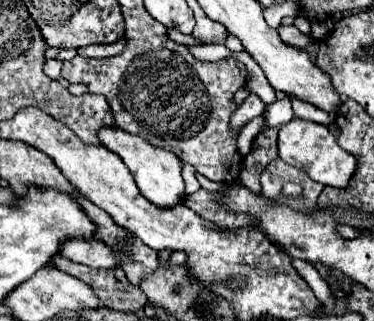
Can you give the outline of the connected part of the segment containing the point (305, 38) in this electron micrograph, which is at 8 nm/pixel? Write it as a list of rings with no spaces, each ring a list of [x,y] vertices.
[[[287,25],[287,27],[279,27],[279,37],[291,45],[291,47],[299,47],[299,49],[307,49],[311,43],[315,43],[315,39],[311,35],[303,35],[295,25]]]

